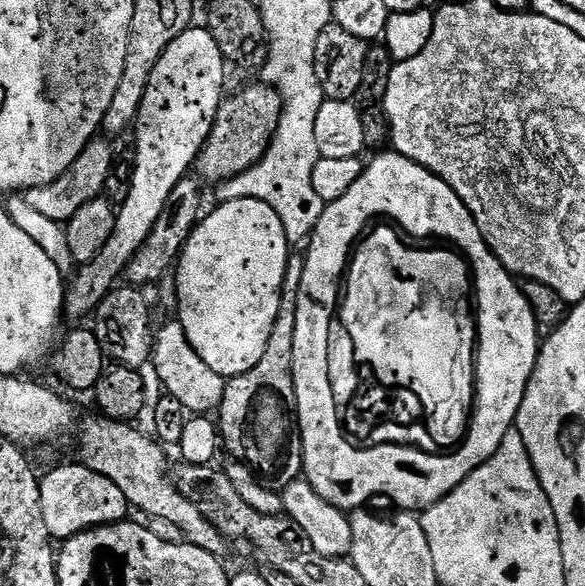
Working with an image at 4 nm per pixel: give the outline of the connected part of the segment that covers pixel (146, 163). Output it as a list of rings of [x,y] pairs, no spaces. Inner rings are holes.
[[[205,27],[185,29],[183,35],[163,51],[159,63],[155,63],[135,122],[137,158],[133,161],[129,194],[116,210],[117,222],[103,251],[72,274],[65,295],[66,318],[96,314],[99,303],[118,284],[117,276],[125,273],[127,263],[131,263],[147,235],[151,235],[151,227],[155,227],[155,219],[159,219],[159,211],[163,211],[163,203],[167,203],[175,183],[194,168],[226,92],[225,68],[225,56]]]

